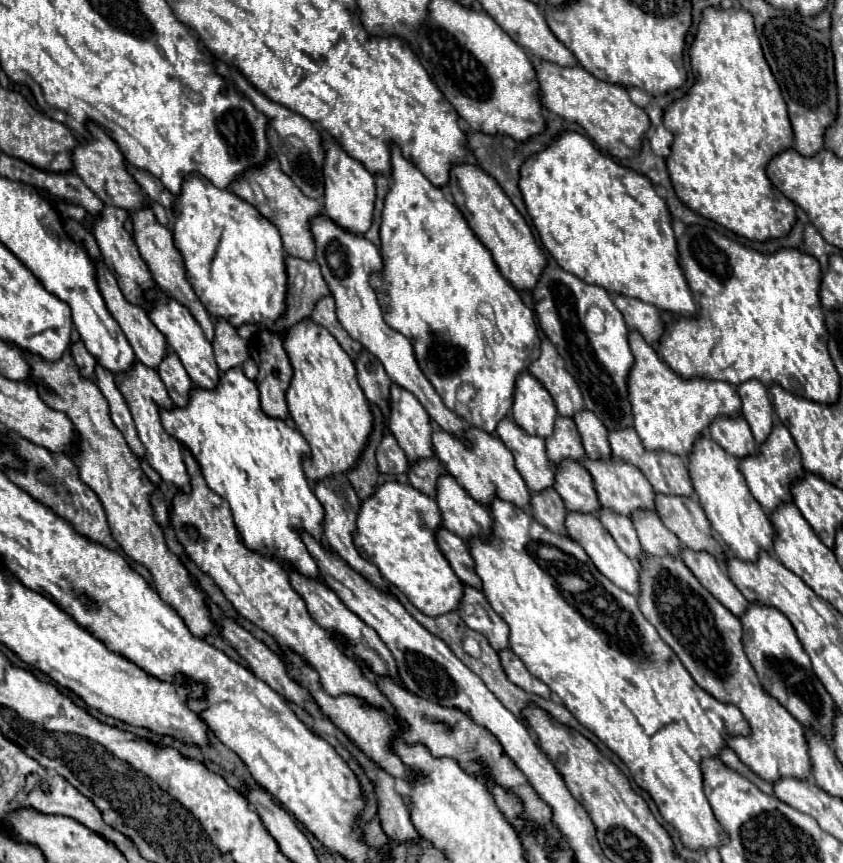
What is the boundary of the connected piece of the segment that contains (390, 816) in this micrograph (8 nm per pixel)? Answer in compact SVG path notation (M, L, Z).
M377 768L377 780L371 780L375 786L375 796L379 802L379 818L385 834L391 842L411 842L415 844L417 832L409 820L409 810L403 804L403 798L395 792L395 778L385 770Z

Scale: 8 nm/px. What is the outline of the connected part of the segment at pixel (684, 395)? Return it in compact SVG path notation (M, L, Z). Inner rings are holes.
M637 332L629 334L629 344L635 356L635 364L629 374L629 400L633 408L635 430L647 450L689 456L693 452L693 444L703 436L705 428L709 428L717 416L741 416L741 398L727 382L679 378Z

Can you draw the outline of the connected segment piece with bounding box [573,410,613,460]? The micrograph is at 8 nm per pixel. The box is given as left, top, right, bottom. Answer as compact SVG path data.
M589 410L577 412L573 416L579 434L583 438L583 446L585 452L591 460L601 460L601 458L613 458L611 454L611 446L607 442L607 428L603 426L603 422Z

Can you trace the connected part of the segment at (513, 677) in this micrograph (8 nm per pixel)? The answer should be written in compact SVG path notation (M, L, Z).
M503 650L503 652L499 652L499 656L501 656L501 664L505 668L505 674L507 674L507 678L513 684L517 684L525 692L537 694L537 696L541 696L545 700L551 698L551 690L541 680L537 680L535 676L531 676L529 670L525 668L525 664L511 650Z

